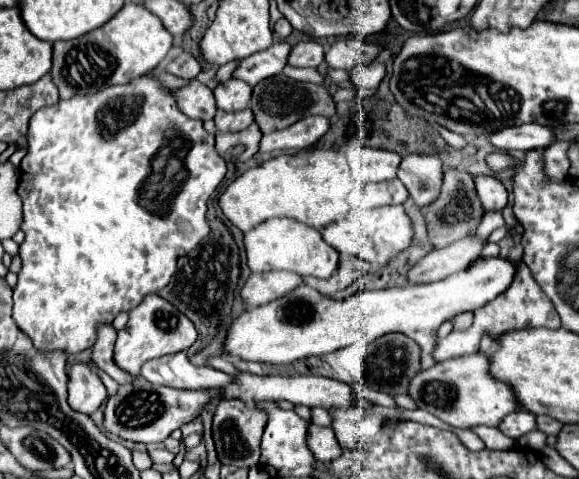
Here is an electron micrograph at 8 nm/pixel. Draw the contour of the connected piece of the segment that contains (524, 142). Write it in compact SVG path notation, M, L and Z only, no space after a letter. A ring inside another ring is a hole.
M521 124L493 132L489 136L489 142L501 152L531 150L531 148L547 148L553 142L553 134L547 126L541 124Z

